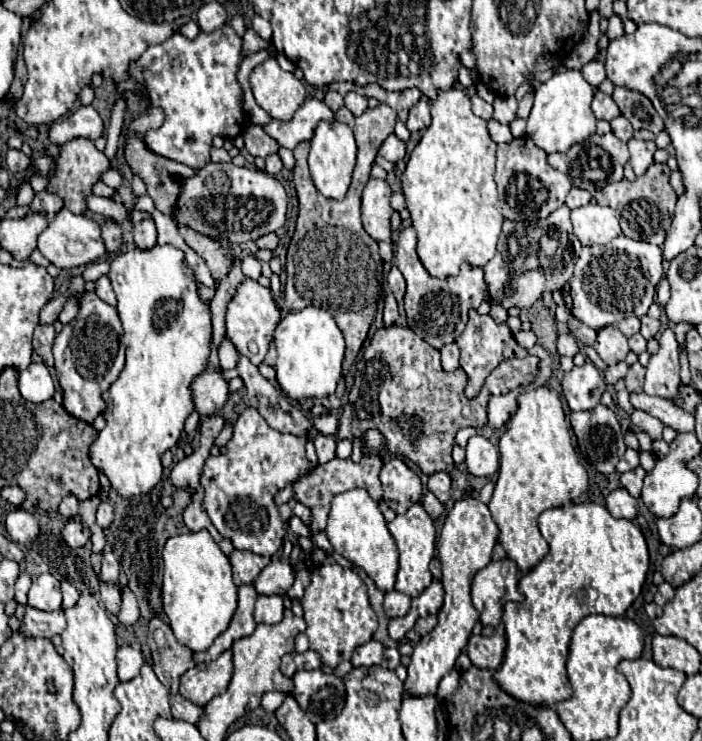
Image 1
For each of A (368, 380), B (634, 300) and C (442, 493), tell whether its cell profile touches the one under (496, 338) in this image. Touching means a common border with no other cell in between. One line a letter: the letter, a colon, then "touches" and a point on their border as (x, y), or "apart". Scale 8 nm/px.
A: touches (466, 384)
B: apart
C: apart

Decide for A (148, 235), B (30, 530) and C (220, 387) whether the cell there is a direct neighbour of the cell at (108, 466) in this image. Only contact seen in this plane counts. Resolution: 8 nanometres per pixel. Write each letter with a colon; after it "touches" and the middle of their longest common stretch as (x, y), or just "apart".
A: touches (144, 247)
B: apart
C: touches (191, 387)

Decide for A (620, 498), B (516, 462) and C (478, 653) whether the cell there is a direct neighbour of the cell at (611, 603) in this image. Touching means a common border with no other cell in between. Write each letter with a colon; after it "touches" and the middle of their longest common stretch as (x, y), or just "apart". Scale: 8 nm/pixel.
A: touches (613, 516)
B: touches (543, 536)
C: touches (501, 661)

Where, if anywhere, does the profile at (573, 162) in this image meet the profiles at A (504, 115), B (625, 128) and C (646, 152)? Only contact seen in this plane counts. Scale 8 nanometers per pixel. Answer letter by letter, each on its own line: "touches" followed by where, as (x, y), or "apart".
A: apart
B: touches (618, 138)
C: touches (628, 152)

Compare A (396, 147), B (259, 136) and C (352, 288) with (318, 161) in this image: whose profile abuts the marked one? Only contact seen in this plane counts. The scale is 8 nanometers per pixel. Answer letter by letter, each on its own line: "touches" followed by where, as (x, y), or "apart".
A: apart
B: apart
C: touches (353, 169)

